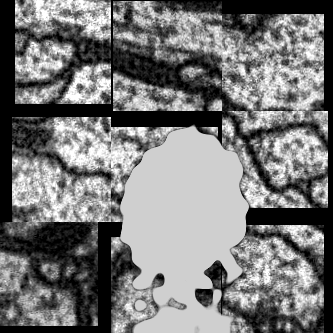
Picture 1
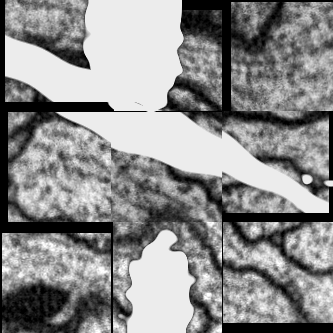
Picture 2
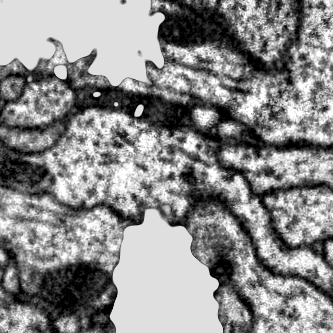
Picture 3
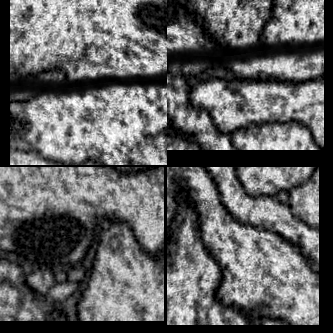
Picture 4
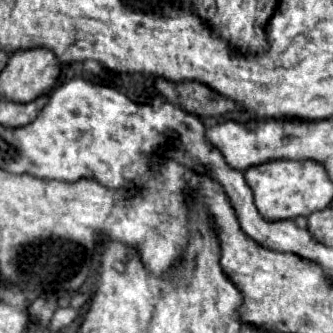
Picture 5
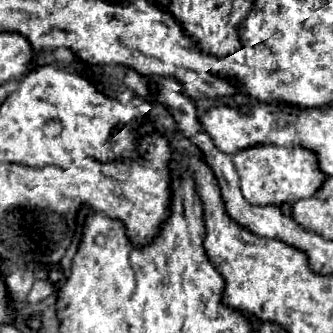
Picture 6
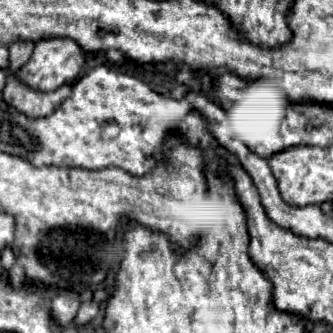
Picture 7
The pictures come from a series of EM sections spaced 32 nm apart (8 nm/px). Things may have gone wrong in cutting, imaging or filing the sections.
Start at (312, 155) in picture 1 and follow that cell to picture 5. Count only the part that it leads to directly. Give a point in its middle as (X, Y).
(283, 190)

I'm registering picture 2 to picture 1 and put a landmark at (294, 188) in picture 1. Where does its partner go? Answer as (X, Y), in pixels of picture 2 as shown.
(268, 240)

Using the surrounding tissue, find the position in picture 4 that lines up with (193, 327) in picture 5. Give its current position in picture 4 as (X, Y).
(176, 308)

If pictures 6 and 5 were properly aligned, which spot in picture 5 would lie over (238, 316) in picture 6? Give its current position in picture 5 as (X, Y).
(260, 331)

